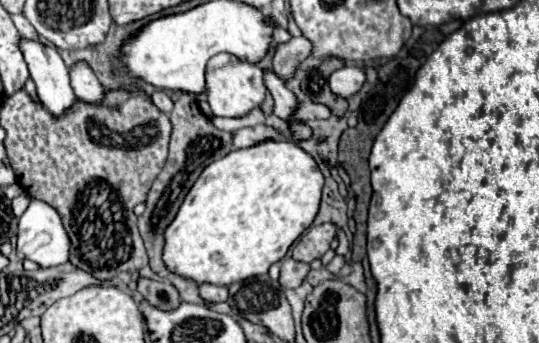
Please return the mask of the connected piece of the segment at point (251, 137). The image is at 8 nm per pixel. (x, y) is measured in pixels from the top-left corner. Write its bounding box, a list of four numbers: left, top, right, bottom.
[232,124,282,148]

